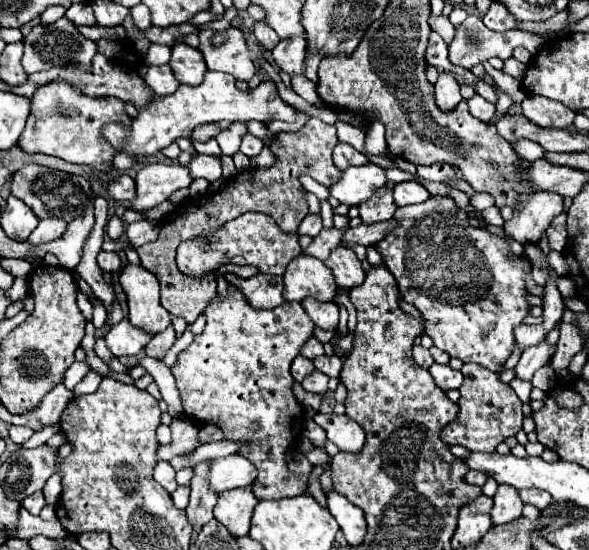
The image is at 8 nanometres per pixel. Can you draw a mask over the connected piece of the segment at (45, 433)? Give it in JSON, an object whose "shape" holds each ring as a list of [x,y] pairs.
{"shape":[[[47,426],[47,428],[43,428],[43,430],[39,430],[39,432],[35,432],[33,434],[33,438],[31,440],[27,440],[23,446],[25,448],[35,448],[35,446],[41,446],[41,444],[45,444],[53,434],[57,434],[59,430],[55,428],[55,426]]]}

